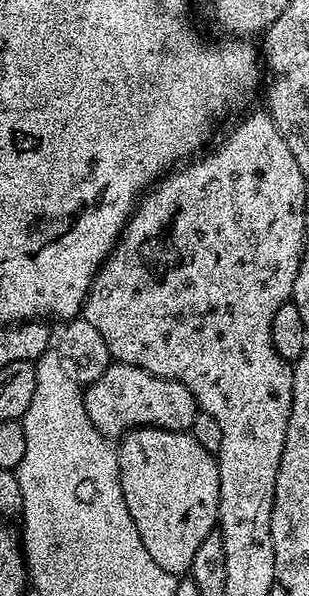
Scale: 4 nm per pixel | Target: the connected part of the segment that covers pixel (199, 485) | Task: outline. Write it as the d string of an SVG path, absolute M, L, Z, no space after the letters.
M145 425L141 429L130 429L129 432L123 434L117 445L117 452L125 507L129 507L129 515L133 515L133 523L137 527L137 535L141 535L141 543L145 547L145 551L149 551L149 555L153 555L153 563L157 563L157 567L161 567L166 573L186 574L193 563L193 555L197 555L197 547L201 547L205 535L213 532L219 520L219 462L216 454L205 451L205 447L201 447L201 443L197 443L197 439L193 439L190 432L177 429L154 429L152 425Z

